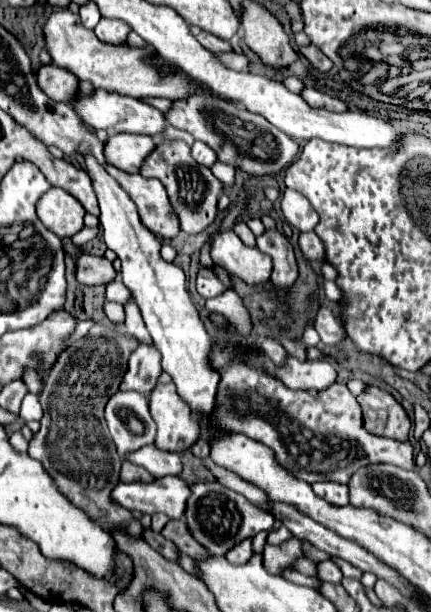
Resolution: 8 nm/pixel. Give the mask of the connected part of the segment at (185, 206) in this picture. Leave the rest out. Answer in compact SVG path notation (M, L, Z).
M162 139L154 149L154 153L144 161L140 173L144 177L154 177L162 181L162 185L166 187L170 205L174 207L174 215L178 215L180 231L188 235L196 235L214 223L218 213L218 197L222 193L222 183L218 183L218 179L212 175L208 167L202 167L192 159L190 147L184 141L168 143Z

